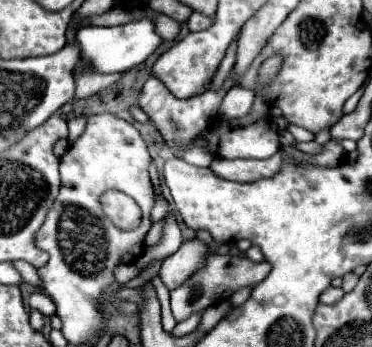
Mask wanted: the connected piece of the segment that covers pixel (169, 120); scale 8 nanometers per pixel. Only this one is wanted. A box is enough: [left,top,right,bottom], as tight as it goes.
[139,69,233,145]

